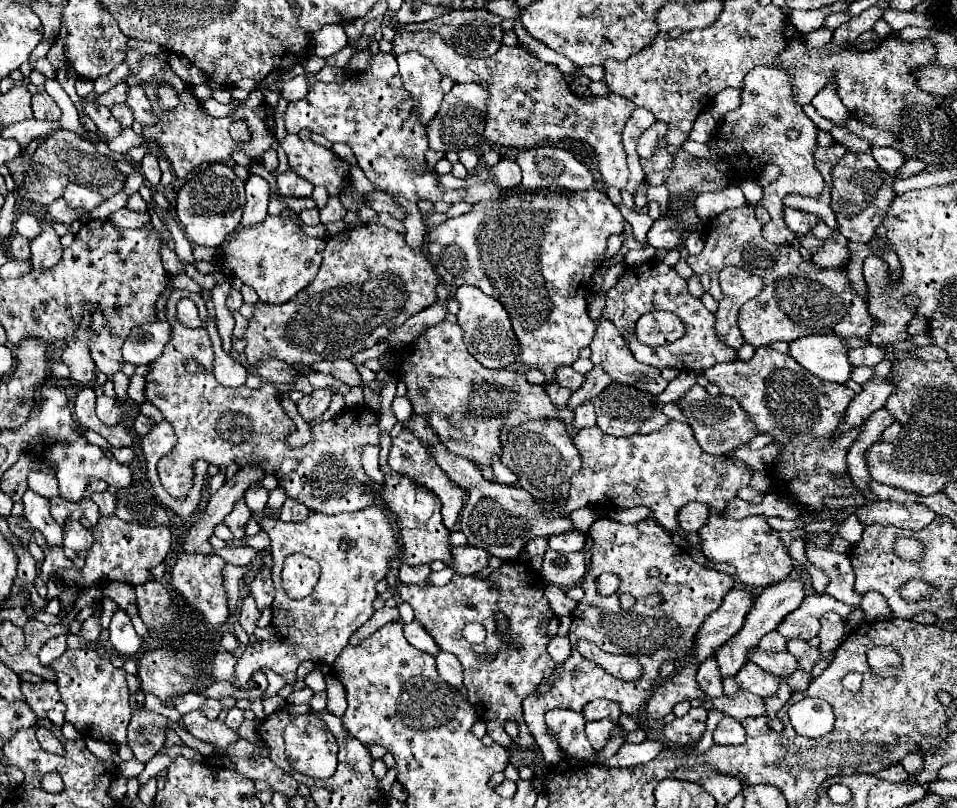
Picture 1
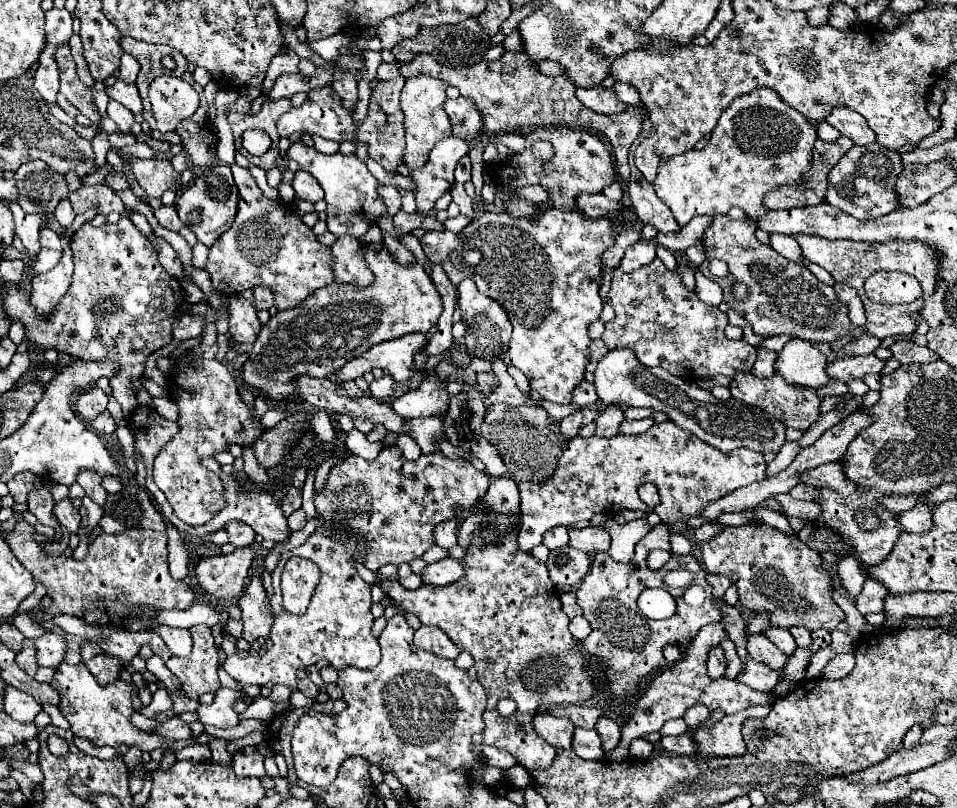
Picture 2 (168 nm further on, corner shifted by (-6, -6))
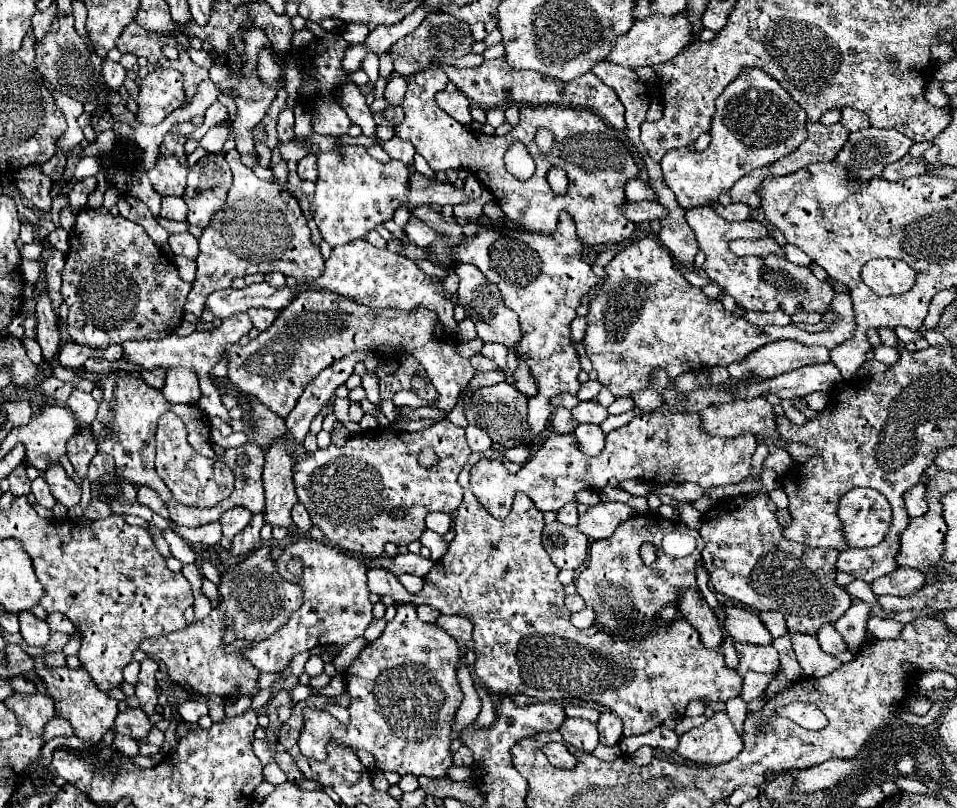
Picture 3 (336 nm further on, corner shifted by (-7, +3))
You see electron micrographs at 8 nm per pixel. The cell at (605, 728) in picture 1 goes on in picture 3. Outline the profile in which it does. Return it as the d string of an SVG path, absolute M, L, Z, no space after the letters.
M565 719L559 727L559 733L563 735L565 743L587 753L593 753L593 749L599 745L597 727L583 719Z

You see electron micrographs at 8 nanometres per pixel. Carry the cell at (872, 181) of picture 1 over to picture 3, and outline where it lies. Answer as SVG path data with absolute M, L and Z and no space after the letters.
M863 129L849 135L837 163L841 163L853 177L871 179L879 177L883 167L899 161L909 153L913 139L895 129Z

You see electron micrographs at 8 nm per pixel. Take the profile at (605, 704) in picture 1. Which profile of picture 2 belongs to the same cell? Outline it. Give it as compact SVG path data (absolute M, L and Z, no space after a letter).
M600 716L598 718L596 732L602 736L602 746L604 746L606 752L612 750L618 744L618 740L620 740L620 726L608 716Z

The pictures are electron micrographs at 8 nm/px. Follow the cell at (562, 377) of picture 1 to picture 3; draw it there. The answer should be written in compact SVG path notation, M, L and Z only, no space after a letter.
M587 381L587 383L583 383L583 385L579 387L577 399L579 399L579 401L591 401L591 399L597 397L599 391L601 391L601 383L599 383L599 381Z

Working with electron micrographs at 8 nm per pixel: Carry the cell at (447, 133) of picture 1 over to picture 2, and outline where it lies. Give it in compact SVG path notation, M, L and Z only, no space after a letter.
M460 96L456 100L446 100L444 110L452 122L452 136L456 136L464 142L470 142L480 136L480 132L484 128L484 120L482 120L482 114L480 114L478 106L474 104L474 100L468 100L464 96Z

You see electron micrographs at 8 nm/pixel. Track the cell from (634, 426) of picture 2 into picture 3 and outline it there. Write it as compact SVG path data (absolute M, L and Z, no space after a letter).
M627 411L627 413L621 413L621 415L609 415L599 427L603 429L603 433L609 433L609 431L621 427L621 425L627 425L635 415L637 415L637 411Z

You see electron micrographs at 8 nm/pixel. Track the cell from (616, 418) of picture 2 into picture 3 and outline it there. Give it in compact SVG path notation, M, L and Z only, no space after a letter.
M585 401L585 403L577 403L577 405L571 409L571 415L573 415L579 423L595 423L595 425L599 425L601 421L605 421L607 409L601 407L597 401Z

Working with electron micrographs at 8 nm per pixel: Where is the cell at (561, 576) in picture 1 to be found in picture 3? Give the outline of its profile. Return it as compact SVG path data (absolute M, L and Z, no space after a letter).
M553 521L543 527L543 549L559 569L579 569L587 557L589 539L577 529Z

